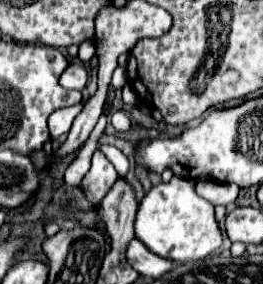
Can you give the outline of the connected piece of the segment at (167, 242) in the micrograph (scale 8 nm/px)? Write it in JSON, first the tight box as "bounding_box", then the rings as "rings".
{"bounding_box":[136,177,222,263],"rings":[[[172,177],[168,183],[152,187],[136,213],[136,237],[156,255],[180,263],[198,261],[222,245],[222,233],[214,217],[214,207],[194,193],[192,179]]]}

